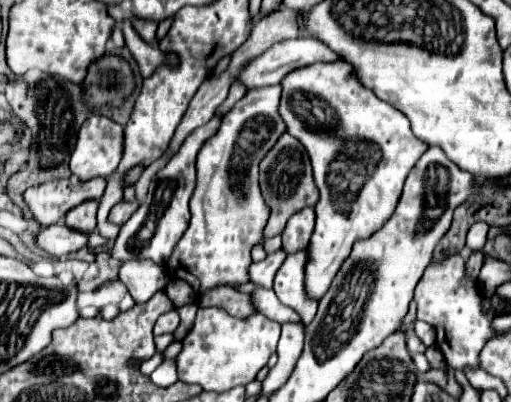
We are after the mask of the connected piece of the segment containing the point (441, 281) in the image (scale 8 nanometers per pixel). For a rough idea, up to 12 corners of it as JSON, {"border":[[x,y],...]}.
{"border":[[454,254],[416,286],[418,320],[454,370],[494,336],[476,282]]}

